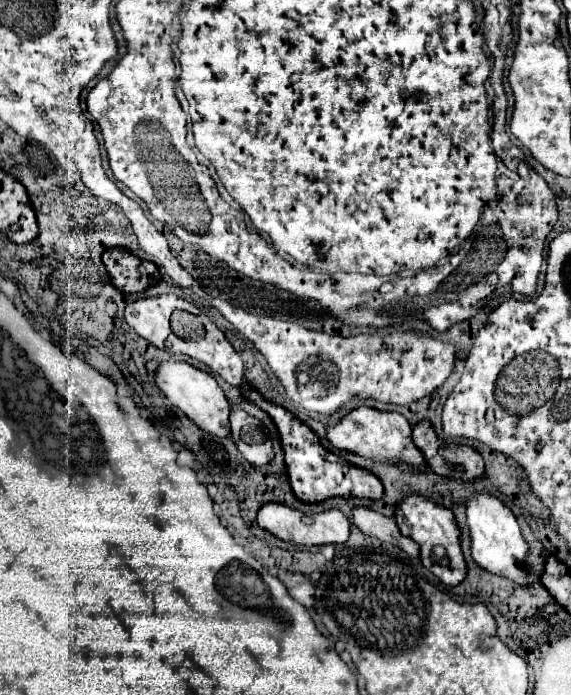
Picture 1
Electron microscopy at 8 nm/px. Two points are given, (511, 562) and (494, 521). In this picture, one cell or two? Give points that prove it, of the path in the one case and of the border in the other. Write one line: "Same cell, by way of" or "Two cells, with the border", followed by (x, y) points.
Same cell, by way of (502, 542)

